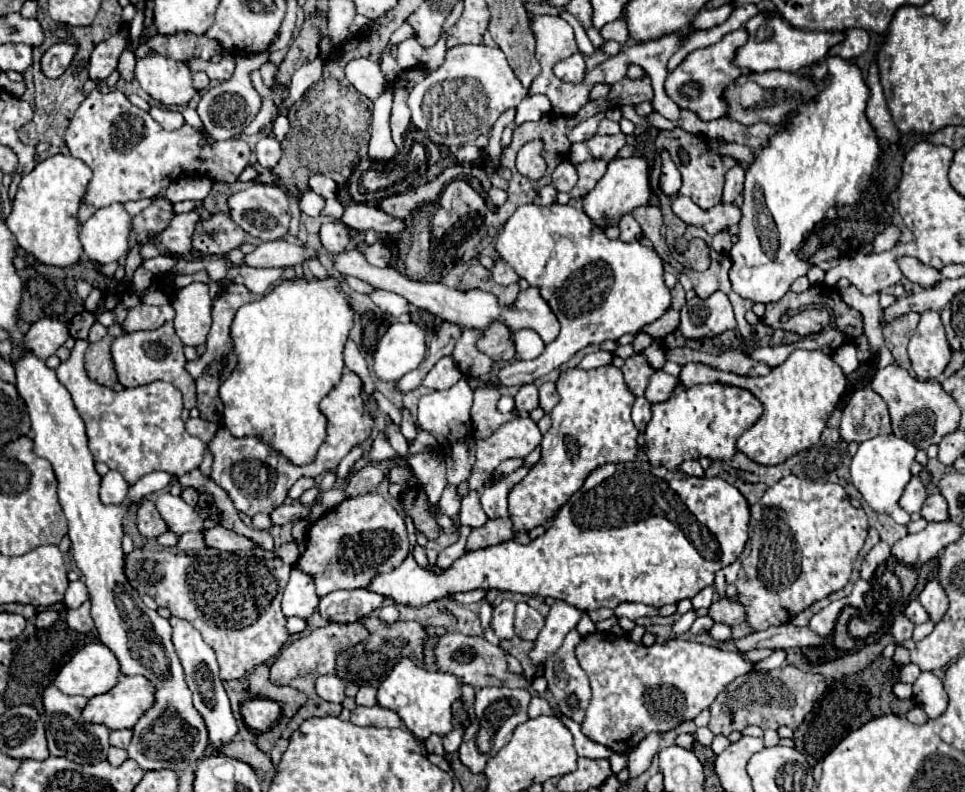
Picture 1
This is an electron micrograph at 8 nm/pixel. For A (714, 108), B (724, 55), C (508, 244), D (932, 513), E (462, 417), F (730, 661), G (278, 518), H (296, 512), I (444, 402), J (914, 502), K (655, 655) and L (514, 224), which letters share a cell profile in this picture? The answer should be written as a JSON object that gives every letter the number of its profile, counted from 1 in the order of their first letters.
{"A":1,"B":1,"C":2,"D":3,"E":4,"F":5,"G":6,"H":6,"I":4,"J":7,"K":5,"L":2}

